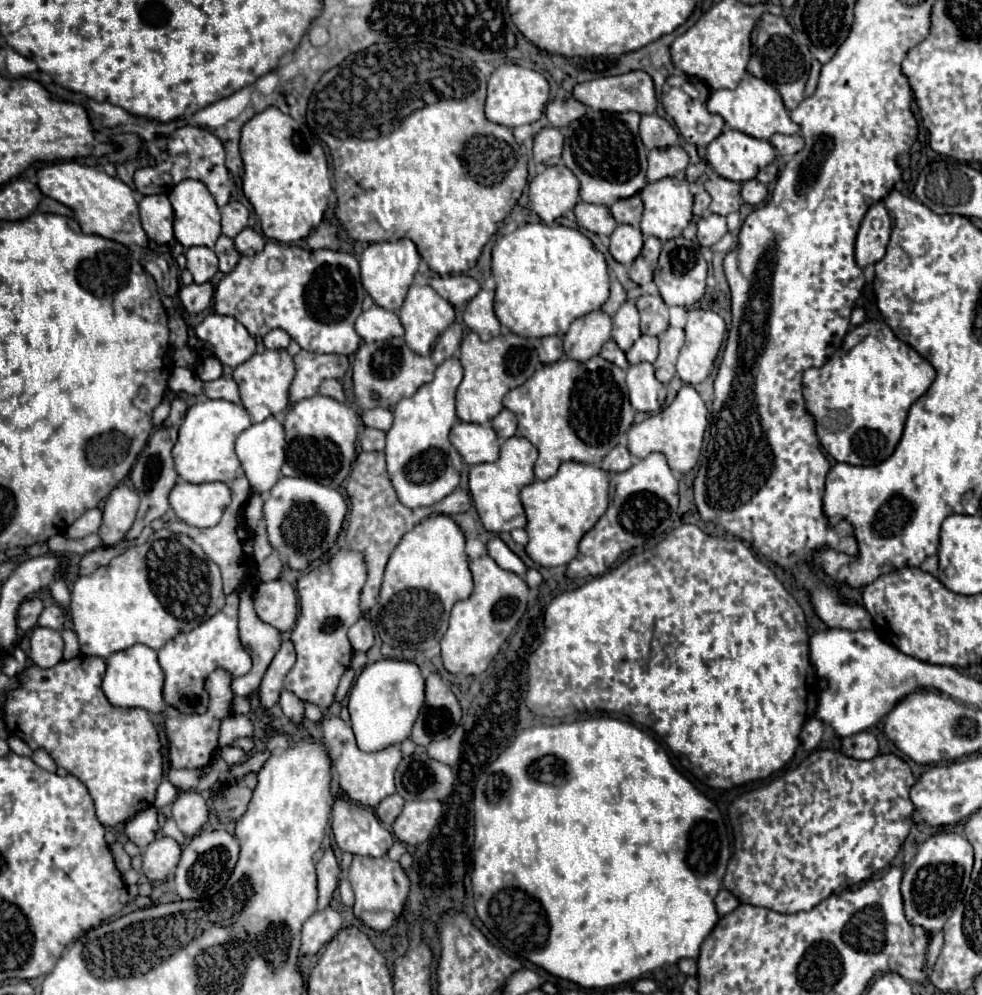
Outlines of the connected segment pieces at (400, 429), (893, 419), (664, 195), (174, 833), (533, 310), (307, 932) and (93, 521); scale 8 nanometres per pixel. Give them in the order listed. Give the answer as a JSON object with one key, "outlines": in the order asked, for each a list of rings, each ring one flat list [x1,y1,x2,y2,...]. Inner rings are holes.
{"outlines":[[[448,358,436,368,430,384,418,388,412,398,402,398,394,408,394,424,386,434,388,478,398,500,408,508,432,506,452,494,460,484,462,458,448,440,450,428,456,424,456,390,462,382,462,366,458,358]],[[866,320,864,324,848,332,842,346,830,356,830,360,824,366,808,368,804,372,802,394,806,400,808,414,814,418,816,436,822,448,836,462,846,462,854,466,874,466,884,462,894,452,902,436,910,406,930,388,934,378,936,378,934,368,918,352,914,352,914,348,898,340,886,322],[838,414,848,416,846,426,838,422]],[[662,178,658,182,650,182,642,192,644,200,644,216,642,216,642,234,646,236,656,236,660,240,670,240,678,238,682,230,690,224,692,220,692,206,694,206,694,196,688,190,686,180,678,178]],[[166,820,166,824,164,824,164,828,162,828,162,832,166,834,166,836,170,836,170,838,174,838,174,840,178,840,182,846,186,844,186,836,182,836,182,832,178,830,178,826,174,824,174,820]],[[526,224,496,240,492,250,496,280,494,310,506,328,518,336,564,336,568,326,608,300,608,266,604,254,578,230,562,224]],[[324,908,314,912,302,926,302,946,300,954,316,954,324,944,328,944,334,934,342,928,342,916,334,908]],[[90,508,88,512,84,512,84,514,66,530,66,536,70,536,70,538,82,538,82,536,88,536,88,534,92,534,92,532,98,532,100,522,102,522,102,510,100,510,100,508]]]}

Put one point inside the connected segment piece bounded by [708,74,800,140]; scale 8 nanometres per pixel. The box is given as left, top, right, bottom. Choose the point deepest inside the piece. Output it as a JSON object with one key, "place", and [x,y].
{"place":[755,107]}

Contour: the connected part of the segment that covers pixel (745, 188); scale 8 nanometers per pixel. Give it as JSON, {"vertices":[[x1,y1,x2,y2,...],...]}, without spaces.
{"vertices":[[748,180,742,184,742,198,746,204,752,204,752,206,760,206,768,196,768,190,762,182,758,180]]}

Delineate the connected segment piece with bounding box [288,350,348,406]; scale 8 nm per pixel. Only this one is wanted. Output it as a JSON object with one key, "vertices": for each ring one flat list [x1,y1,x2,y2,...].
{"vertices":[[300,350,300,354,294,356,296,362,296,376,290,386,290,406,298,404,304,398,316,396,322,380,344,378,348,370,348,358,342,354,314,354]]}

